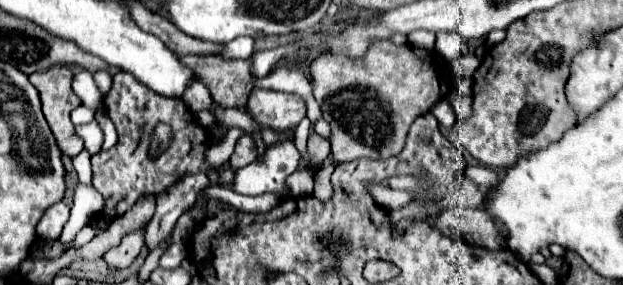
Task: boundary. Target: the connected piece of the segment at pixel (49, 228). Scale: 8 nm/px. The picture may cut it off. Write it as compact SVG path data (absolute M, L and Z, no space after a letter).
M58 202L50 208L46 208L44 216L40 218L38 226L36 226L36 238L38 240L58 240L62 226L66 224L70 214L70 208L64 202Z

